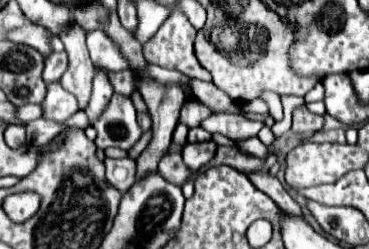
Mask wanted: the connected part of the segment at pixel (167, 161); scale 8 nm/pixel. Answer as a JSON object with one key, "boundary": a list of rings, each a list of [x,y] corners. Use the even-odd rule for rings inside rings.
{"boundary":[[[167,153],[159,161],[159,175],[165,177],[169,183],[183,185],[187,181],[187,177],[191,175],[191,171],[185,167],[185,163],[181,159],[181,153]]]}

